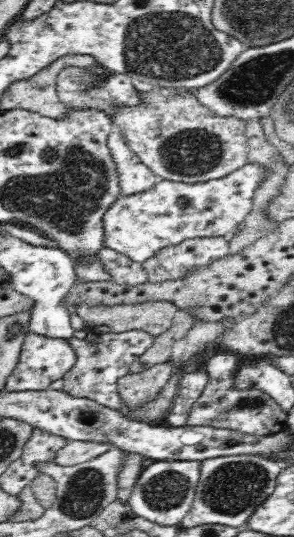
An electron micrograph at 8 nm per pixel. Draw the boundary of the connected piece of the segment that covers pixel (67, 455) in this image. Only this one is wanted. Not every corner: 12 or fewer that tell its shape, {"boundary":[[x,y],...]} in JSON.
{"boundary":[[68,441],[52,462],[74,466],[112,447],[110,441]]}

